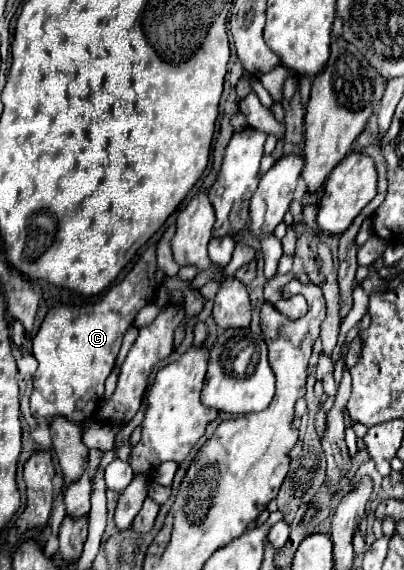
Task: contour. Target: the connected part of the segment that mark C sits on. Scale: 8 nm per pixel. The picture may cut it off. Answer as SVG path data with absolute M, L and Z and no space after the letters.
M150 246L126 274L126 278L114 284L96 304L88 306L56 306L48 310L40 330L34 336L34 356L40 362L34 374L34 392L30 396L32 416L40 422L50 422L56 416L68 418L74 424L84 424L96 408L96 402L104 396L104 380L116 364L116 356L122 344L122 336L140 308L144 308L154 296L154 272L156 272L156 248Z

